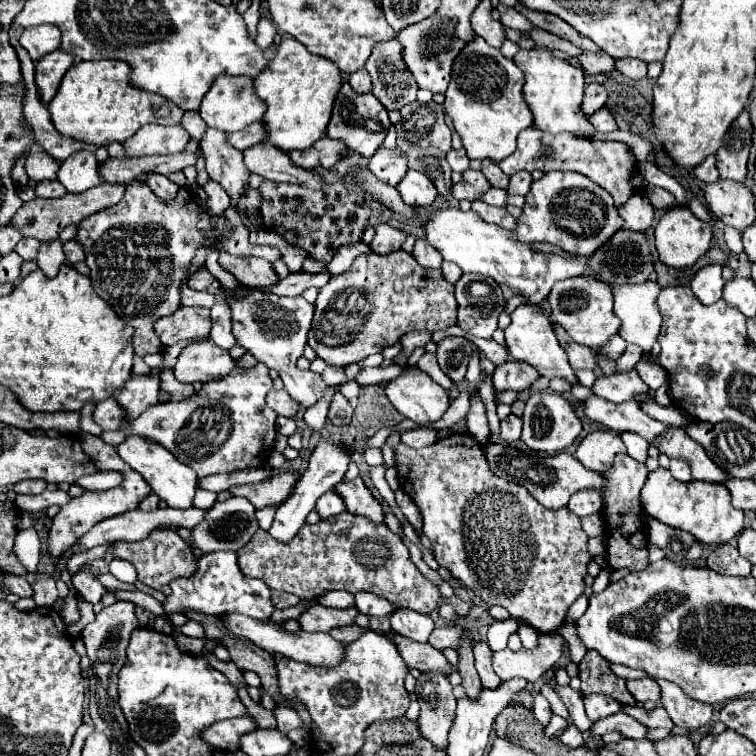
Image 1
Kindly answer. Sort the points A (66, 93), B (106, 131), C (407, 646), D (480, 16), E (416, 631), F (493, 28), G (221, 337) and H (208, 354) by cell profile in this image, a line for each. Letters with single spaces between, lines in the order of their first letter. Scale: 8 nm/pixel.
A B
C
D F
E
G
H

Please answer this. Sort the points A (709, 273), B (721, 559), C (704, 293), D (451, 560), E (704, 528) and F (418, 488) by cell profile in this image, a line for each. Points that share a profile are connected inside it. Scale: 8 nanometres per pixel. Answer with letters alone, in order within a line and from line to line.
A C
B
D F
E

